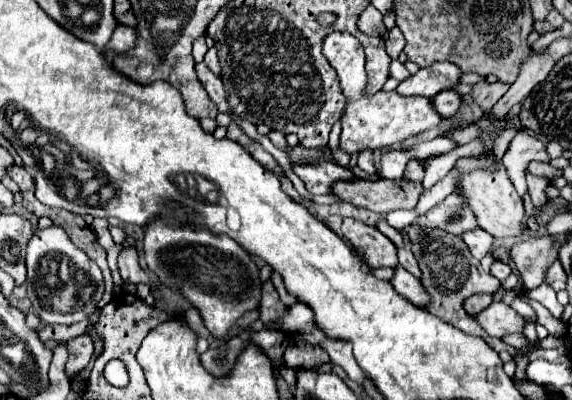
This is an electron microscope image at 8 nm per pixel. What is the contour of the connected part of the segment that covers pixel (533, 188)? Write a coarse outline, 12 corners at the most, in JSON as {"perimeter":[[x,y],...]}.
{"perimeter":[[526,172],[528,194],[534,208],[548,204],[548,180]]}

